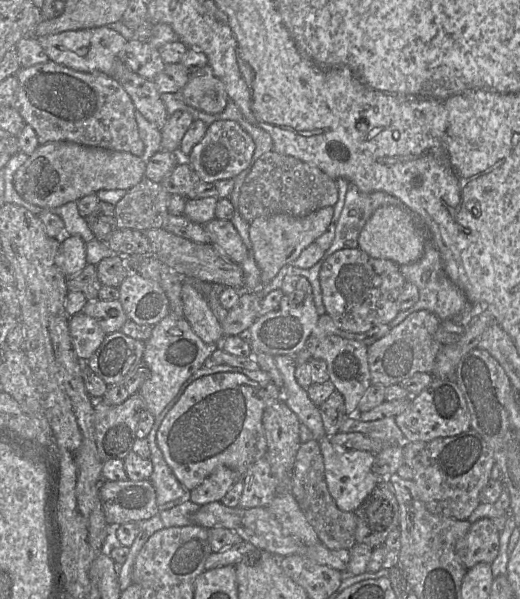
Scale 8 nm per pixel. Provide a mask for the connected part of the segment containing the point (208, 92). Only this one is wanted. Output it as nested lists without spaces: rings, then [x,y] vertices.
[[[208,64],[190,73],[187,83],[178,93],[185,104],[207,114],[222,112],[228,102],[224,83],[214,75],[212,68]]]

